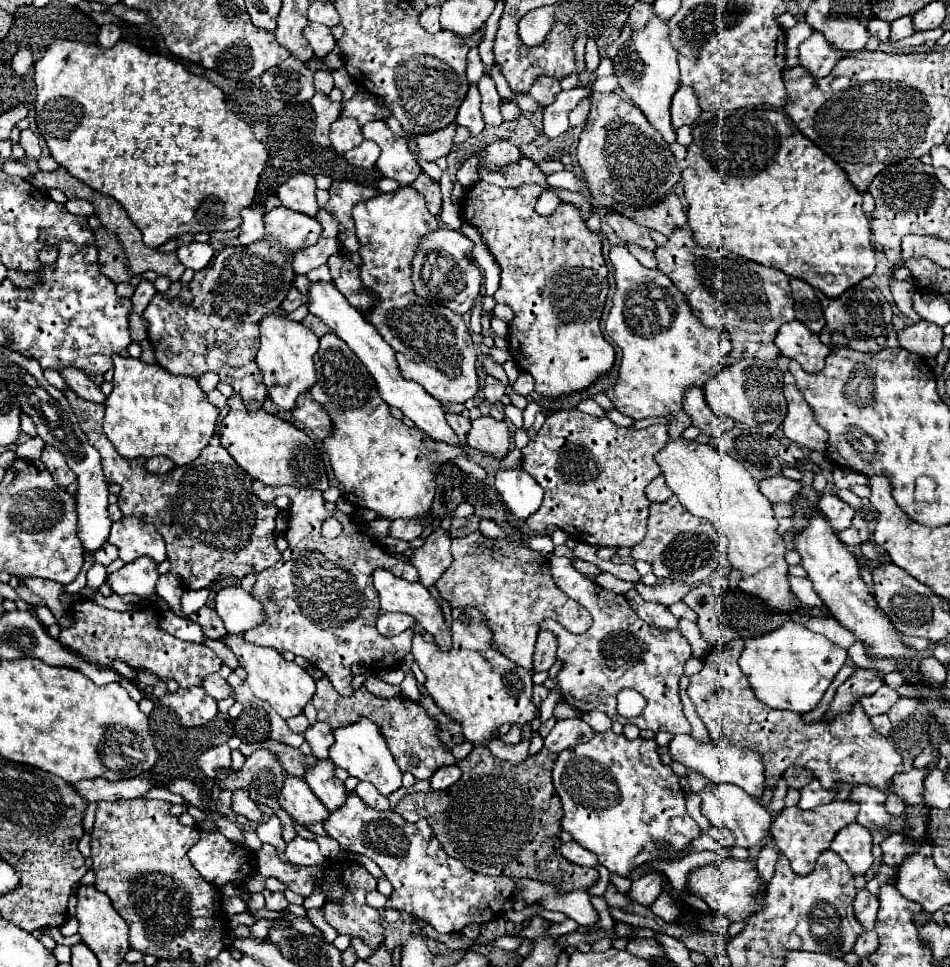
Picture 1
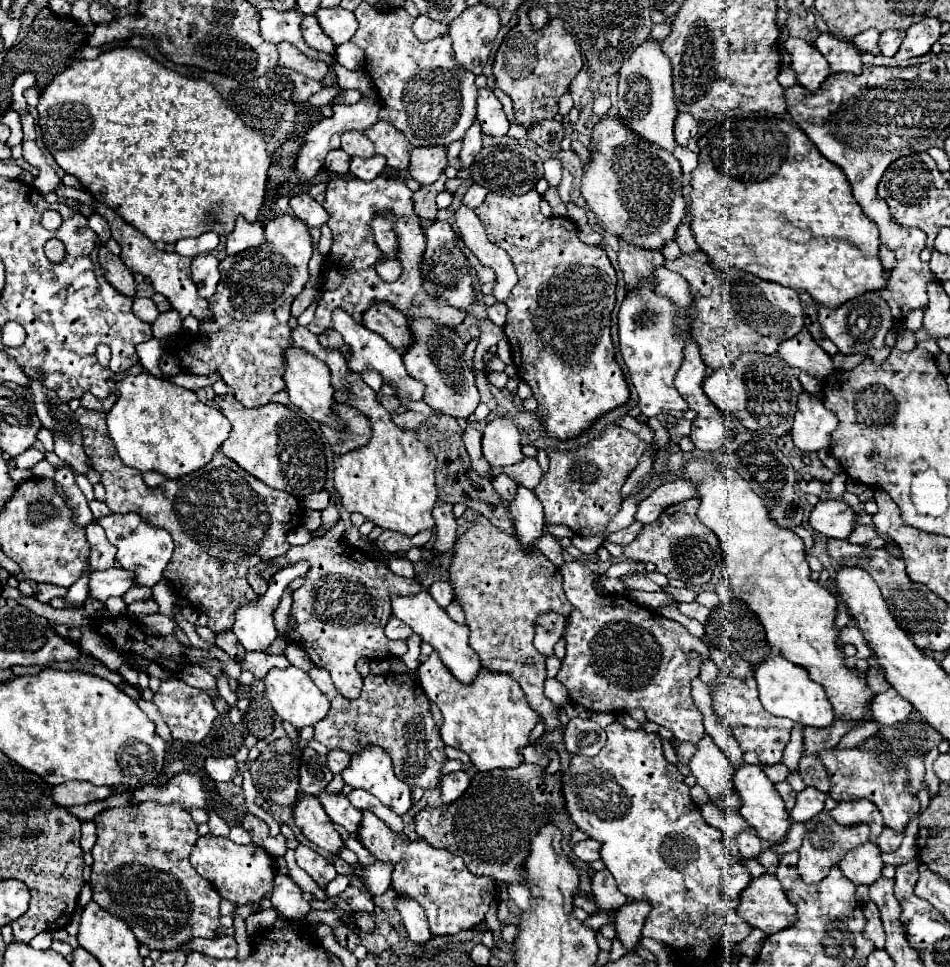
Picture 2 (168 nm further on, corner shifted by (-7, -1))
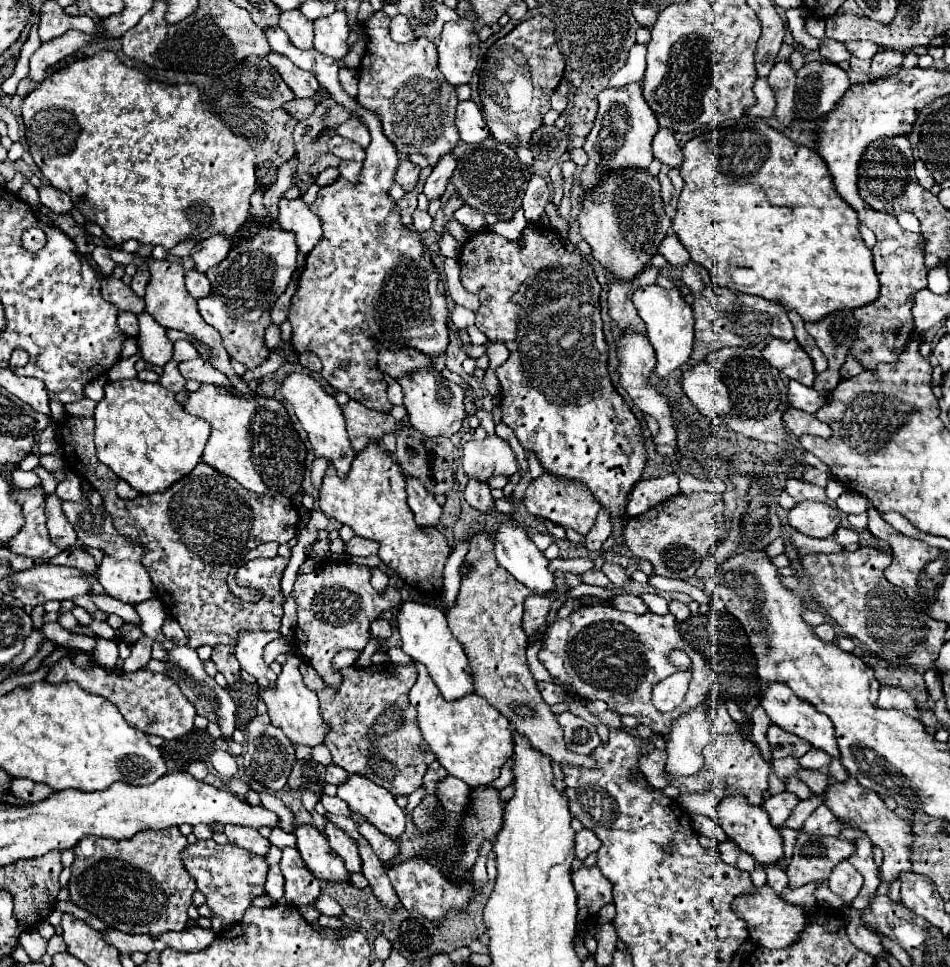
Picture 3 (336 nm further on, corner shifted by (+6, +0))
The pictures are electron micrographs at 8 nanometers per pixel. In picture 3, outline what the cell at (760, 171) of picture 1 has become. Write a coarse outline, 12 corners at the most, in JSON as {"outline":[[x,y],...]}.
{"outline":[[765,122],[683,146],[673,230],[817,322],[877,298],[823,158]]}

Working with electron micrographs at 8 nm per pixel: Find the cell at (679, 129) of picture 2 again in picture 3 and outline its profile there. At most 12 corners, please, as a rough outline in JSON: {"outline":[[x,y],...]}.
{"outline":[[661,128],[653,138],[653,154],[663,164],[681,166],[683,152],[675,132]]}

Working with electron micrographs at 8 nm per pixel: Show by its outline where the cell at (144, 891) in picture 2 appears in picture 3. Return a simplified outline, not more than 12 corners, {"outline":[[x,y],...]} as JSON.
{"outline":[[179,828],[75,846],[71,902],[109,928],[187,928]]}

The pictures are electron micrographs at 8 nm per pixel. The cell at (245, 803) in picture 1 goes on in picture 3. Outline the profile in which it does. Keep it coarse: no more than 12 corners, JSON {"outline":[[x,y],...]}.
{"outline":[[227,824],[231,844],[265,856],[271,846],[255,828]]}

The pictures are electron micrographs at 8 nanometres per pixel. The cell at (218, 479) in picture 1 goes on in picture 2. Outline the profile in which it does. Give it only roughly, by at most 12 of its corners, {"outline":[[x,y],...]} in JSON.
{"outline":[[78,407],[112,513],[166,529],[180,599],[230,631],[304,517],[222,451],[150,489]]}

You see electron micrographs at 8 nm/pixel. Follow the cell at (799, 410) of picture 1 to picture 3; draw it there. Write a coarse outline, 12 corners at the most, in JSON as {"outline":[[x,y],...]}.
{"outline":[[787,408],[783,422],[795,438],[831,436],[831,428],[813,414]]}

